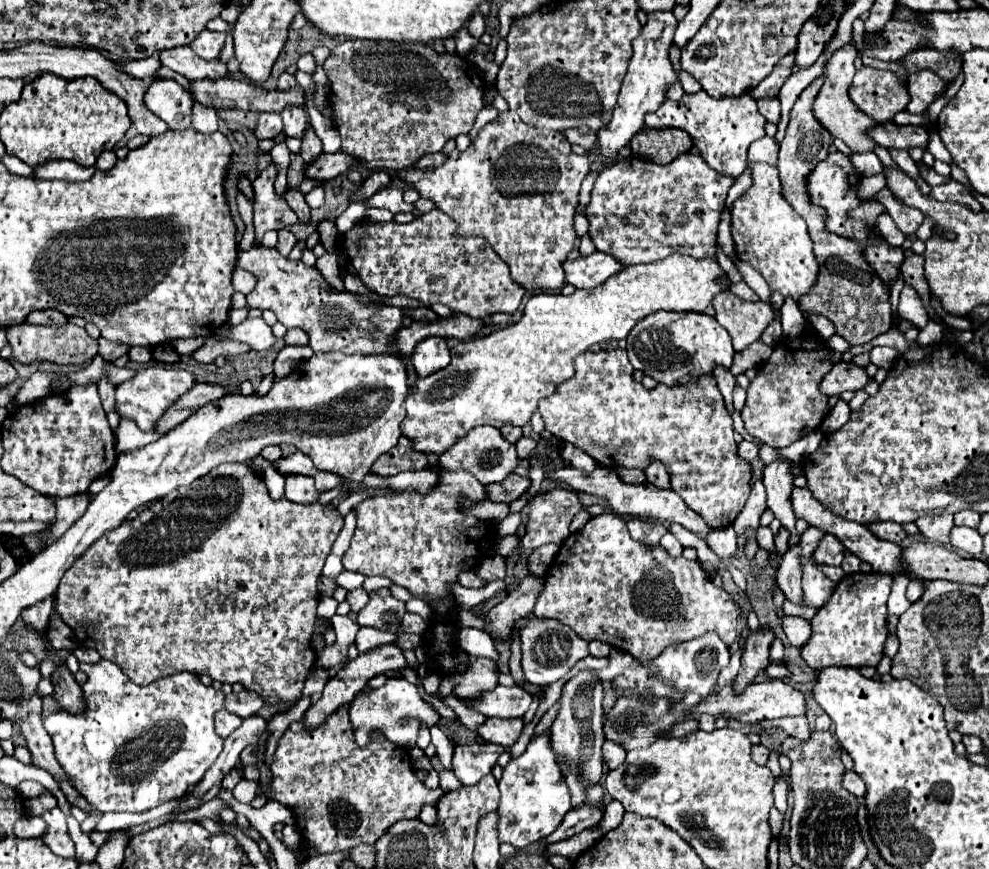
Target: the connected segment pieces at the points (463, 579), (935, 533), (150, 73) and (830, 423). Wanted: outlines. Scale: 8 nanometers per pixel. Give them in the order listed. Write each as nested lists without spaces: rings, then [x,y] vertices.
[[[470,571],[470,573],[460,573],[460,585],[478,589],[478,587],[484,587],[484,585],[486,585],[486,581],[484,581],[482,577],[478,577],[474,571]]]
[[[936,513],[936,515],[922,515],[914,521],[920,529],[920,533],[928,539],[928,541],[934,541],[934,543],[942,543],[942,545],[948,545],[948,535],[950,535],[950,529],[954,527],[954,521],[952,521],[952,513]]]
[[[158,53],[146,57],[146,59],[140,59],[140,61],[128,61],[128,63],[122,63],[122,61],[120,61],[120,67],[122,67],[124,71],[132,73],[132,77],[136,77],[136,79],[154,77],[154,75],[156,75],[156,69],[160,67]]]
[[[838,399],[836,407],[832,409],[832,413],[828,413],[826,419],[824,419],[824,423],[820,425],[820,431],[822,431],[822,433],[836,431],[838,427],[842,427],[842,425],[848,421],[848,417],[850,417],[850,407],[848,407],[848,403],[842,401],[842,399]]]

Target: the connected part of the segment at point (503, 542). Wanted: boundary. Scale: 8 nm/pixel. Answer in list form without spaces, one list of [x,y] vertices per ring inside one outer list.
[[[510,535],[505,538],[498,540],[497,542],[497,553],[506,557],[517,545],[517,535]]]

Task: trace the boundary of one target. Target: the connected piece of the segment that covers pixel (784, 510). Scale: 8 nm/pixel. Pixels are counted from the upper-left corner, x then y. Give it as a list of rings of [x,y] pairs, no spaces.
[[[774,461],[766,465],[764,479],[766,487],[766,505],[774,513],[774,517],[782,523],[782,527],[790,533],[788,545],[794,547],[800,543],[800,533],[796,531],[796,515],[790,505],[792,497],[792,463],[790,461]]]

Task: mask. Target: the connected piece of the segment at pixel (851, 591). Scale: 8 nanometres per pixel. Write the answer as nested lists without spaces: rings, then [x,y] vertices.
[[[854,573],[846,575],[834,589],[824,607],[812,619],[812,637],[801,649],[806,665],[820,671],[830,665],[842,667],[876,667],[884,655],[886,627],[886,601],[892,587],[892,577],[884,573]]]

